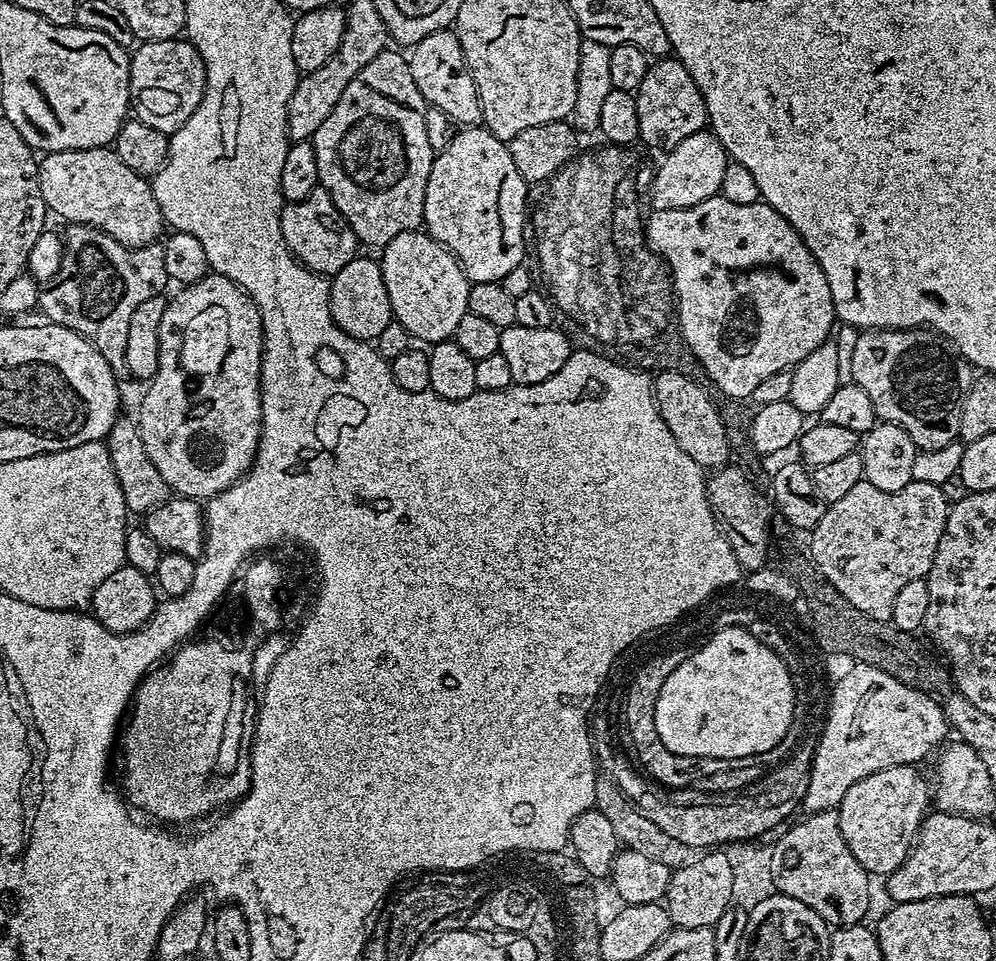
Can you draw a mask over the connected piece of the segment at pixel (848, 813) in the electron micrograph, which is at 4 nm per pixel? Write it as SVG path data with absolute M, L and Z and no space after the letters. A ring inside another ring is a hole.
M911 764L878 770L878 774L862 778L862 782L854 782L846 790L846 798L842 798L838 809L842 838L846 838L850 854L873 877L887 878L902 866L920 832L920 824L930 811L929 781L927 784L916 771Z

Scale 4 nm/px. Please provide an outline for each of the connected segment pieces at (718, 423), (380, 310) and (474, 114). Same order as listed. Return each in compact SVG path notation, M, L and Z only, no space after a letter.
M661 372L655 377L656 405L662 414L662 422L670 426L670 434L674 434L674 442L698 462L705 470L725 467L730 460L730 447L722 418L716 409L716 400L708 397L705 385L689 376L677 372Z
M364 254L357 255L356 259L346 262L338 274L331 277L328 289L330 290L330 314L334 322L346 334L359 340L374 342L378 334L394 319L390 306L390 294L386 294L386 282L382 282L382 270L379 259L372 260Z
M445 30L426 34L426 38L411 45L407 62L410 66L410 74L414 74L414 86L418 86L425 105L443 110L456 126L476 126L483 121L478 86L462 54L462 46L458 42L455 31Z

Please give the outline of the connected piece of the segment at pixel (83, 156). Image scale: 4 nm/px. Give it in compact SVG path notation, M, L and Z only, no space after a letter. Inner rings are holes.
M111 147L49 152L39 157L38 163L38 186L42 190L45 209L51 215L53 212L61 216L68 224L85 224L102 230L127 248L141 248L157 243L165 235L164 216L152 193L151 183L145 177L134 174L134 170L123 164L122 158L118 158Z

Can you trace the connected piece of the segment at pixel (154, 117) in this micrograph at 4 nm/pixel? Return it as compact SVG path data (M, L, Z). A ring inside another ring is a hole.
M184 38L146 40L139 47L130 56L131 111L135 119L154 126L154 130L176 132L194 114L204 93L202 58L196 47Z

